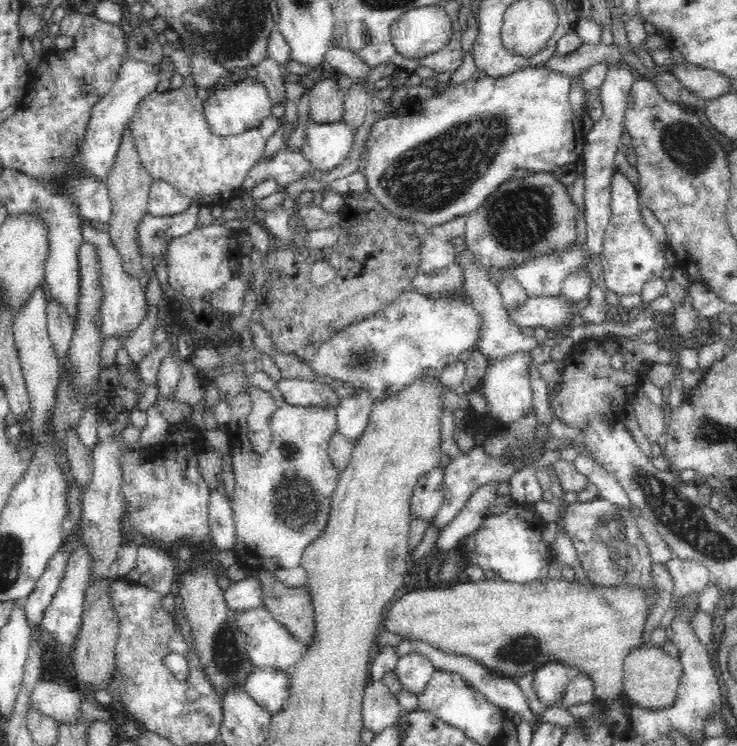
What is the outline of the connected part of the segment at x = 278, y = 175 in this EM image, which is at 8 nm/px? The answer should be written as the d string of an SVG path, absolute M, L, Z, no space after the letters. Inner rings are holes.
M279 150L272 159L260 158L248 172L242 188L251 191L265 180L272 179L278 186L287 188L292 182L313 173L300 150Z

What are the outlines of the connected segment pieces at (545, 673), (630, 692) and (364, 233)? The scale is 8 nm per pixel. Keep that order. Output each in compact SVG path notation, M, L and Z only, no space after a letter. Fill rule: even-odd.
M556 661L548 662L534 672L533 690L543 704L550 707L552 704L559 703L571 681L569 670Z
M646 644L642 648L634 646L625 655L623 666L624 692L636 706L661 709L673 702L683 670L678 657L670 657L662 649L658 650L652 644Z
M368 188L364 192L344 193L343 197L345 205L340 212L342 222L339 225L341 233L344 234L344 250L341 255L341 268L332 282L316 287L310 278L311 265L304 261L304 252L299 251L296 246L278 248L277 251L267 253L254 270L253 286L257 309L262 313L262 326L280 352L294 354L302 362L312 359L313 352L333 331L380 310L397 295L408 290L412 278L419 270L421 236L417 228L414 228L416 223L401 220L394 213L388 212Z

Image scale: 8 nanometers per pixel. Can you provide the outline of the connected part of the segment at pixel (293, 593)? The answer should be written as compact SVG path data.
M260 569L258 579L263 598L261 604L288 632L302 644L312 642L315 630L315 610L307 587L289 587L276 580L266 569Z

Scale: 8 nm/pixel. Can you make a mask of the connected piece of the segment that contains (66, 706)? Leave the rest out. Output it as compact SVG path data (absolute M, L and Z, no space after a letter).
M40 679L31 692L29 706L58 723L75 721L79 715L79 704L84 698L82 693L70 690L64 684Z

